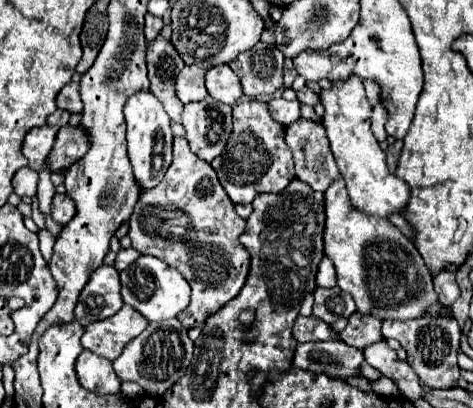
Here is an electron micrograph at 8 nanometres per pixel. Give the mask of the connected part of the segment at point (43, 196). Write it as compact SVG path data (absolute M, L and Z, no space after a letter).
M45 170L45 172L39 172L39 176L41 176L39 188L37 188L39 208L41 208L41 212L43 212L45 216L49 216L49 212L51 212L51 210L49 210L49 204L51 204L51 198L53 198L53 194L55 194L55 186L53 186L47 170Z

